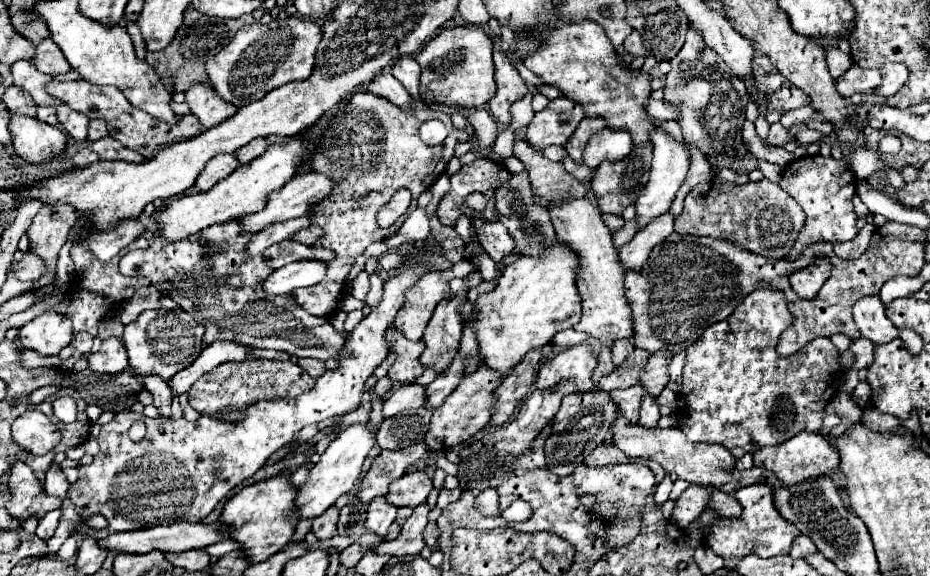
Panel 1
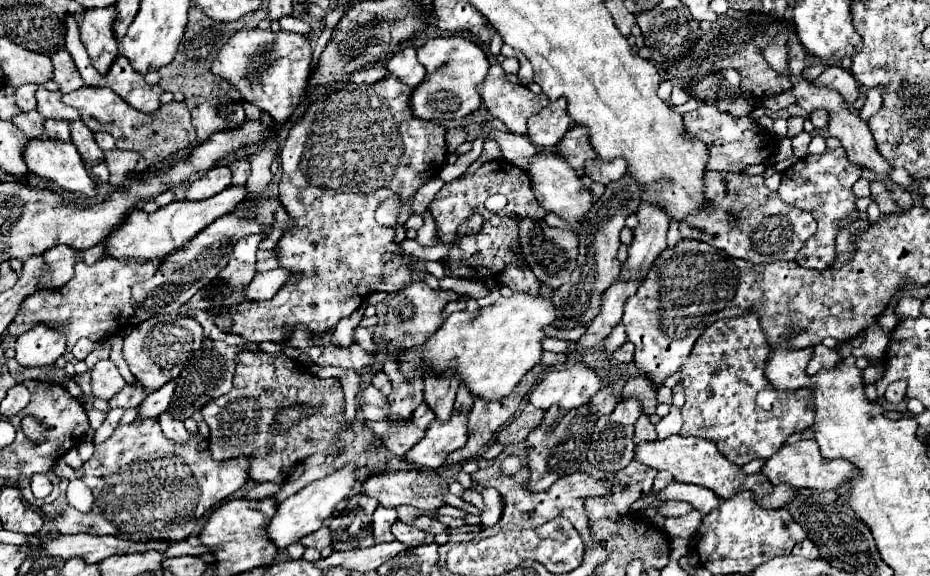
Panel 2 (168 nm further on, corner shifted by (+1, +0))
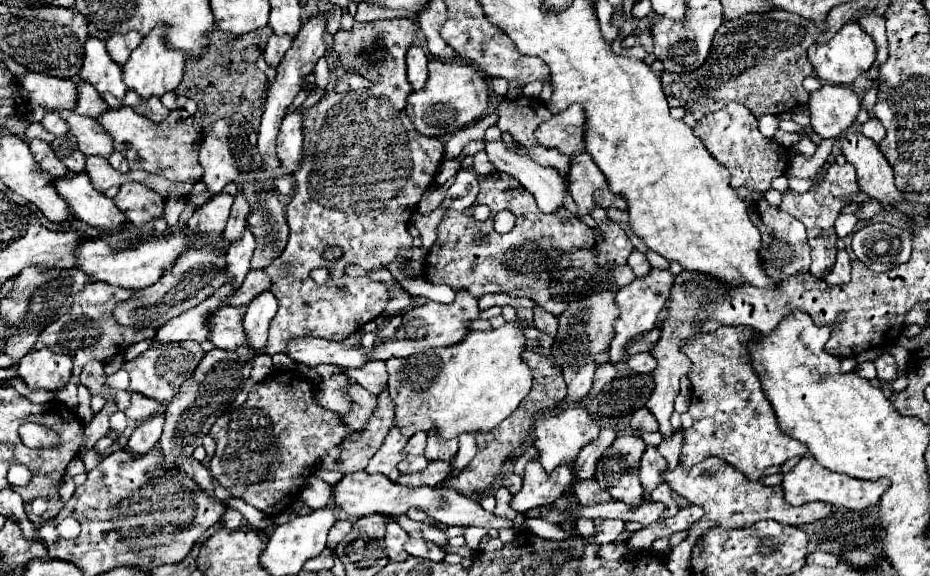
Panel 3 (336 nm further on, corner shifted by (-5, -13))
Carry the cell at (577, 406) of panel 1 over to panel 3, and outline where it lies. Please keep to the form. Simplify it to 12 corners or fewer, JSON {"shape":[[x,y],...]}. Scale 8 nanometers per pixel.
{"shape":[[526,464],[524,486],[512,498],[516,512],[550,506],[574,482],[574,464],[546,474]]}

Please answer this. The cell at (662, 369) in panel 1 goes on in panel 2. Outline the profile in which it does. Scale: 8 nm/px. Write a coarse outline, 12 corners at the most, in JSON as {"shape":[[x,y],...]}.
{"shape":[[644,375],[630,379],[622,399],[638,399],[646,415],[656,411],[656,391]]}

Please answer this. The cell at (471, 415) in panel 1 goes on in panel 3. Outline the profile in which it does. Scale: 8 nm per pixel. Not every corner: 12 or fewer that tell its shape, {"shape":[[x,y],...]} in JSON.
{"shape":[[434,460],[426,470],[400,476],[400,484],[438,486],[452,470],[452,462]]}

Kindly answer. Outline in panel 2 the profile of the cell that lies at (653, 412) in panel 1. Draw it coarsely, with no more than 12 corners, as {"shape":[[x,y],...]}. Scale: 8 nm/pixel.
{"shape":[[648,415],[636,421],[634,443],[656,441],[654,425]]}

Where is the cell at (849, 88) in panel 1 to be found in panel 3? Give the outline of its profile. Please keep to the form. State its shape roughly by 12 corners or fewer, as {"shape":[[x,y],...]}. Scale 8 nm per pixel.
{"shape":[[826,84],[810,94],[810,124],[838,138],[860,112],[850,86]]}

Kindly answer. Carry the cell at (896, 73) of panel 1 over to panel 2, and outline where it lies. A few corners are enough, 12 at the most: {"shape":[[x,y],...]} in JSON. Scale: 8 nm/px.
{"shape":[[880,89],[866,91],[860,117],[866,121],[882,107]]}

